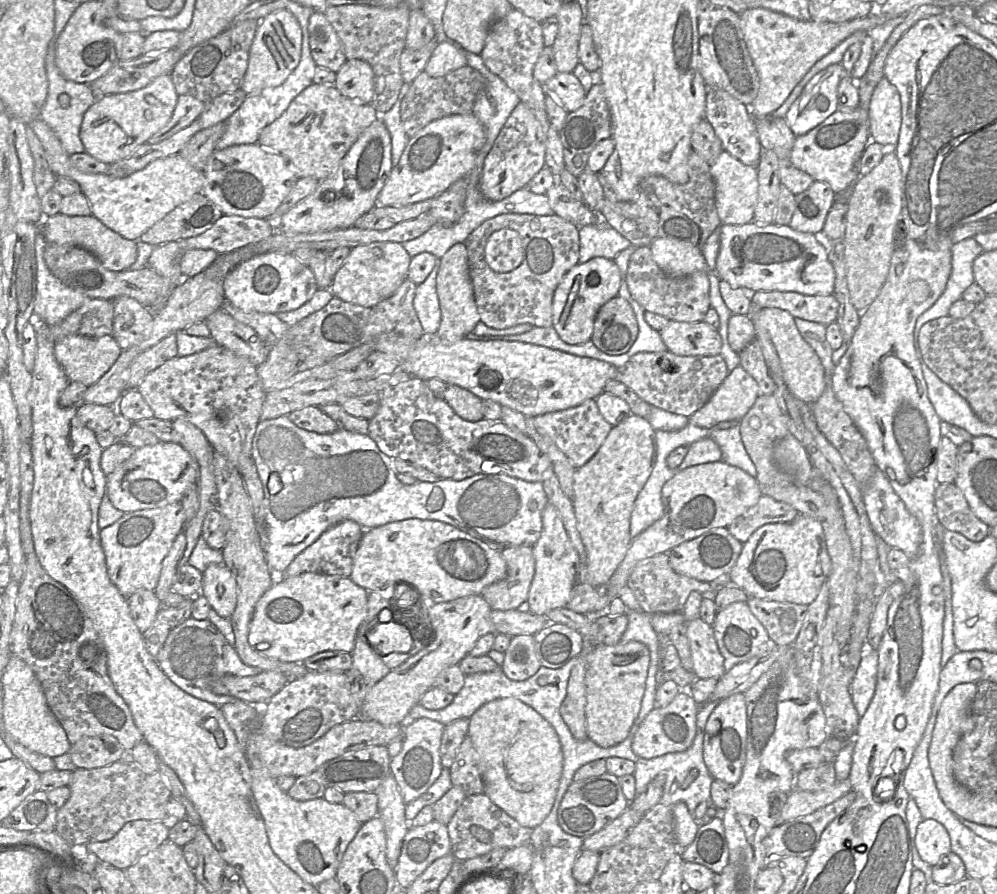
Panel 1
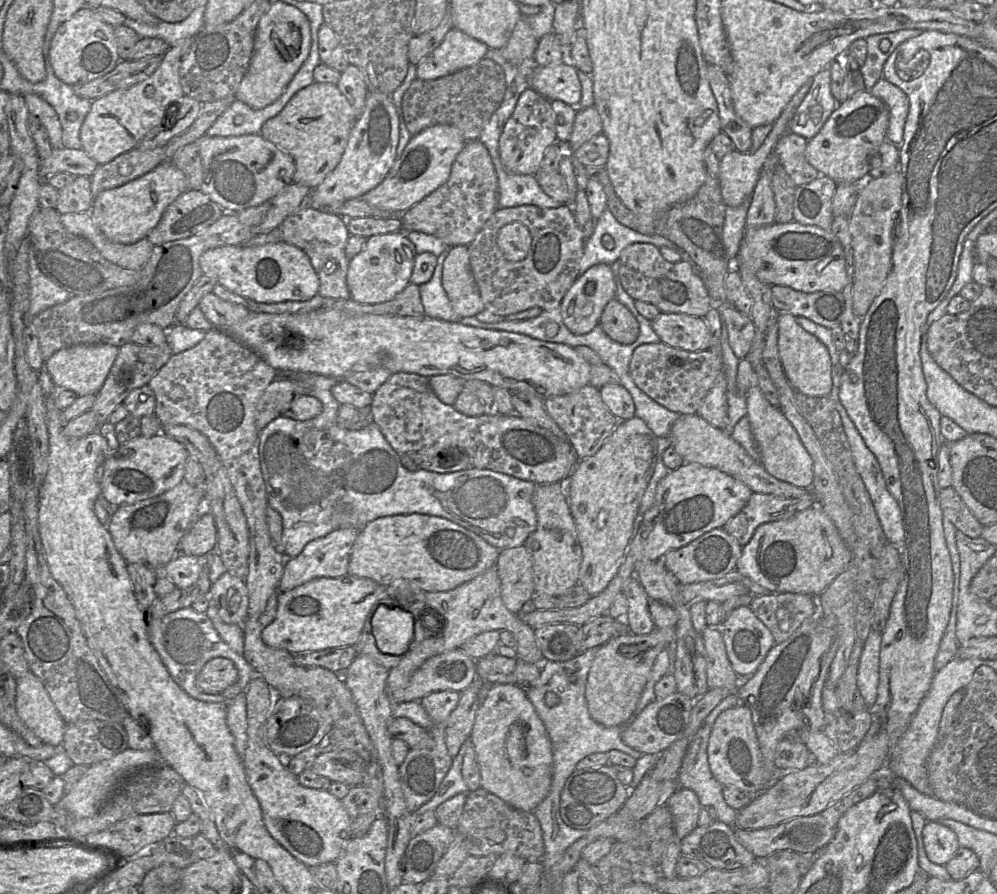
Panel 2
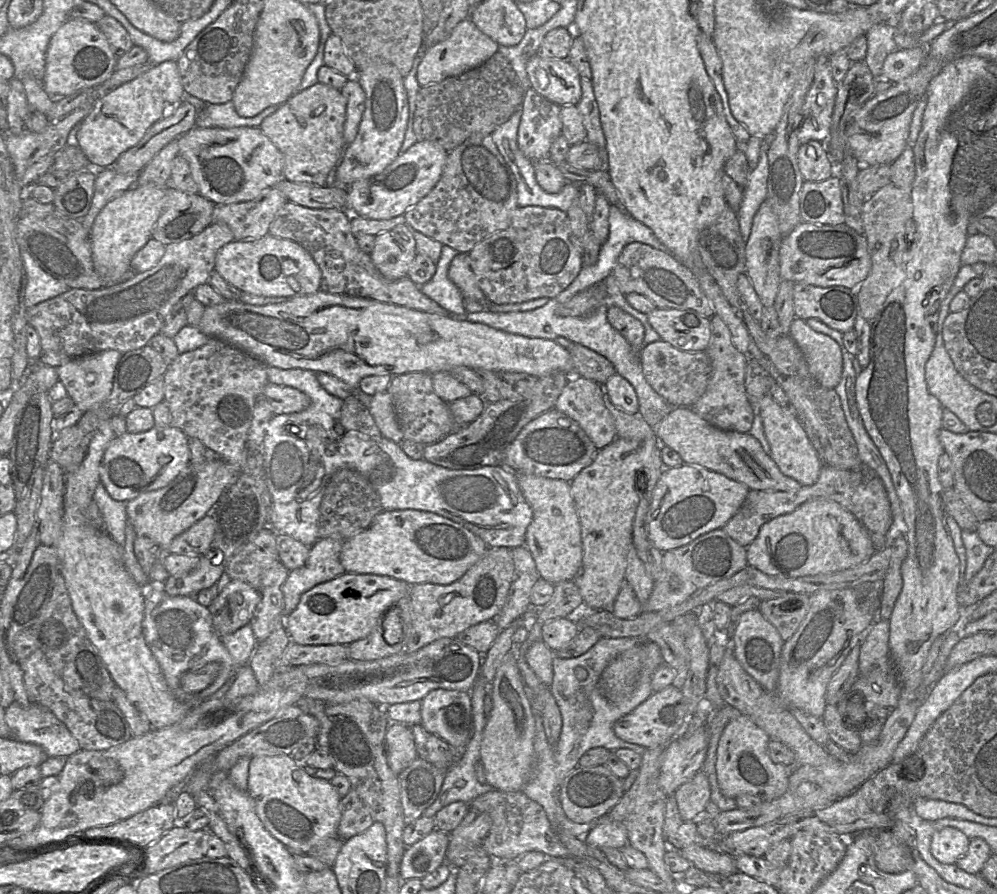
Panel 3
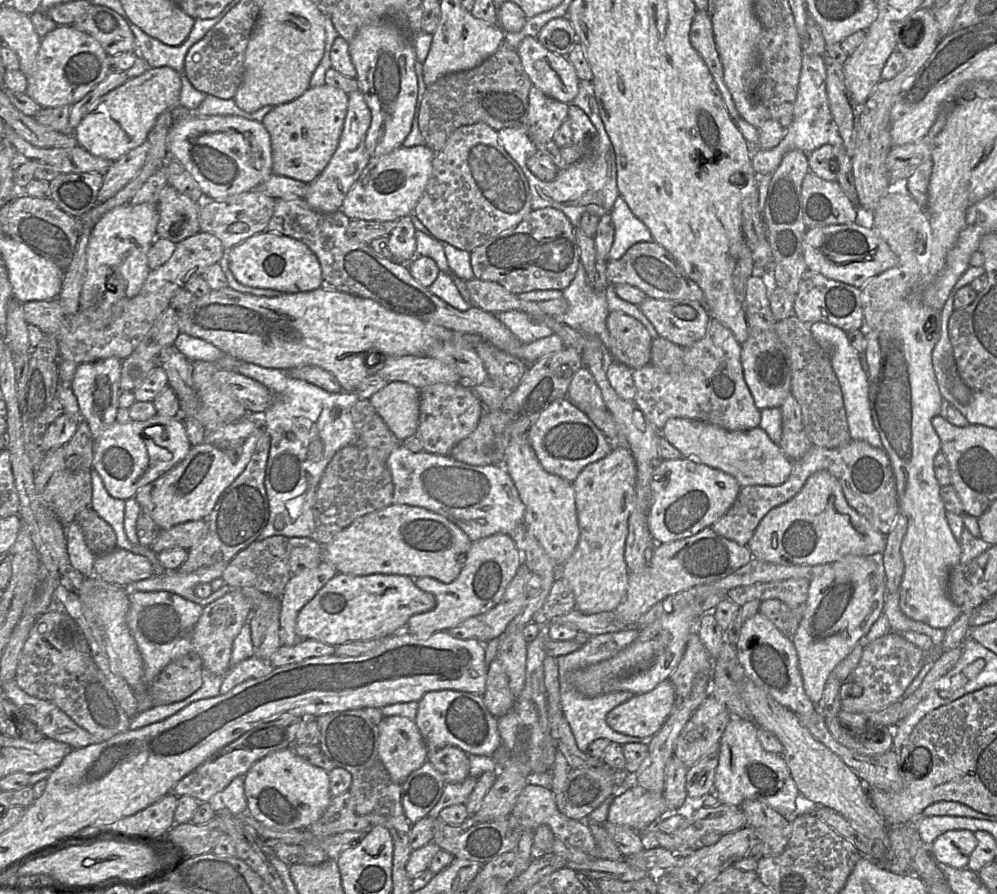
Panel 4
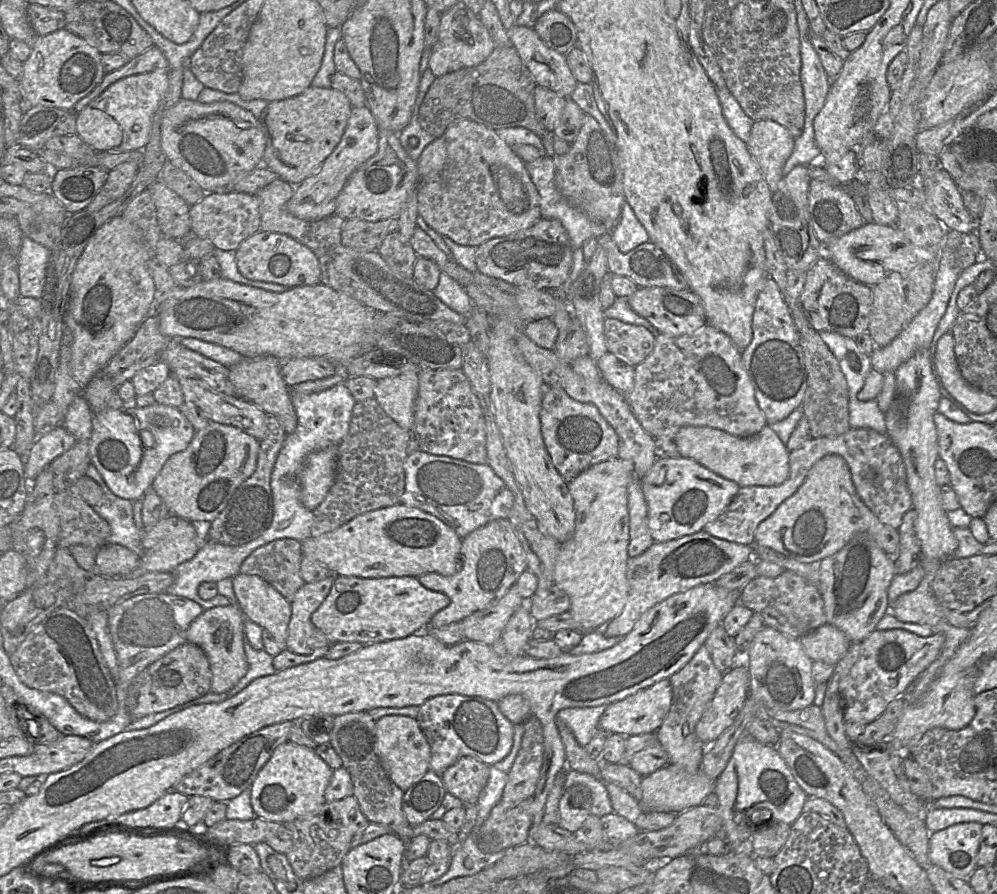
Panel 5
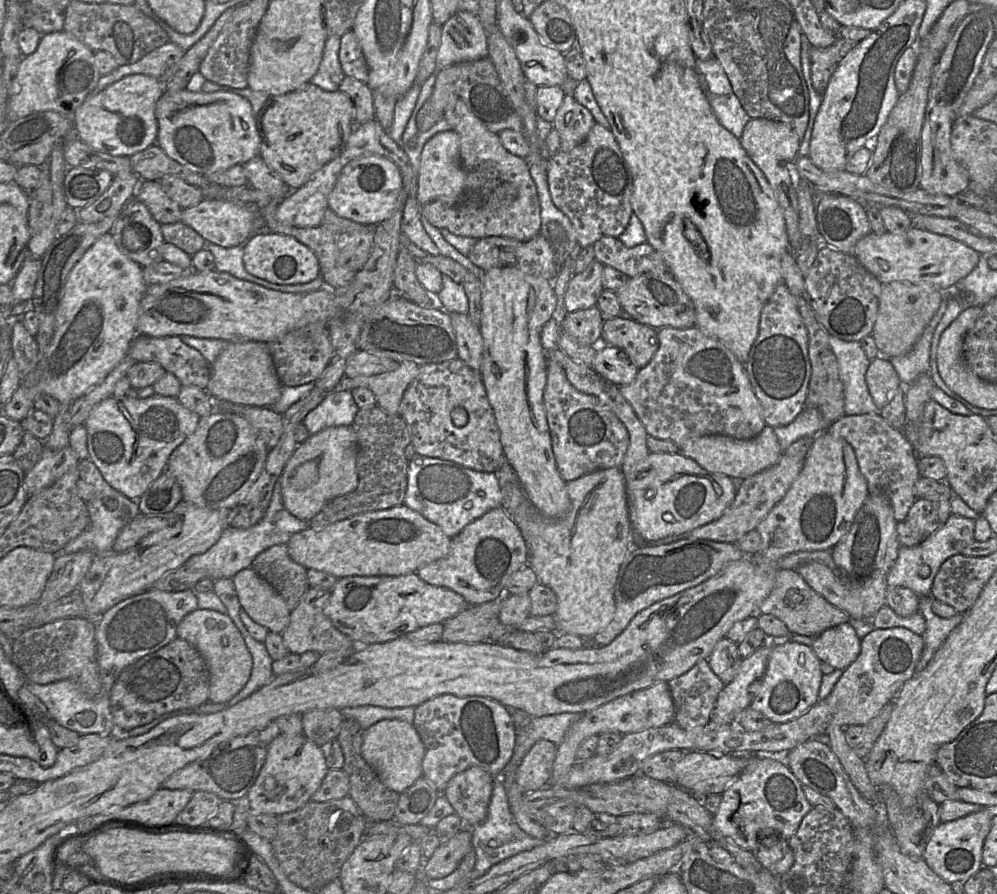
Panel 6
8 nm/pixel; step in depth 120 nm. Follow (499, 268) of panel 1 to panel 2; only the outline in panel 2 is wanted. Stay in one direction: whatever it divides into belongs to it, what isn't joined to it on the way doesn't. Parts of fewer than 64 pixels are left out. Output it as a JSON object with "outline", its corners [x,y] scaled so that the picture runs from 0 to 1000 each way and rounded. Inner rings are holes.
{"outline":[[[521,248],[505,253],[498,263],[498,274],[505,287],[512,293],[526,291],[533,272],[534,265],[530,255]]]}

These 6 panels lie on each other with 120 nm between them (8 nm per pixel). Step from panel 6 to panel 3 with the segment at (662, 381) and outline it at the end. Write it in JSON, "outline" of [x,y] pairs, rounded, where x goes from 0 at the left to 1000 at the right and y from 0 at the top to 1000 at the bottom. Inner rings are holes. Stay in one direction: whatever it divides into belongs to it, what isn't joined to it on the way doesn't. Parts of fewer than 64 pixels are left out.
{"outline":[[[715,351],[712,359],[713,377],[708,394],[713,402],[714,419],[708,437],[693,456],[720,479],[751,483],[758,463],[748,438],[747,422],[751,399],[736,387],[729,364],[719,351]]]}

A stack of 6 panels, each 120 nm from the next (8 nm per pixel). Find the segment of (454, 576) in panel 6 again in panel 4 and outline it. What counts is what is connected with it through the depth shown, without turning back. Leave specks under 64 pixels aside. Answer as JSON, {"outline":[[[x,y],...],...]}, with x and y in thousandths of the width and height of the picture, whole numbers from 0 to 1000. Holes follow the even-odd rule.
{"outline":[[[495,597],[474,605],[463,625],[461,642],[454,651],[446,653],[431,645],[415,648],[420,659],[436,667],[437,678],[432,683],[412,689],[408,706],[421,715],[427,715],[436,707],[449,706],[471,690],[485,687],[502,673],[509,654],[524,630],[524,619],[513,598]]]}

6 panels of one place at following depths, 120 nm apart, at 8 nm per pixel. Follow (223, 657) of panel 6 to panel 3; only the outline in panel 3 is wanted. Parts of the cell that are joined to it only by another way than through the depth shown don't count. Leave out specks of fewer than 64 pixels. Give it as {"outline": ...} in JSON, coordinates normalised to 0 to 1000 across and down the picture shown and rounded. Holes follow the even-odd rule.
{"outline":[[[232,649],[209,678],[216,708],[223,713],[249,699],[260,671],[259,661],[250,653]]]}

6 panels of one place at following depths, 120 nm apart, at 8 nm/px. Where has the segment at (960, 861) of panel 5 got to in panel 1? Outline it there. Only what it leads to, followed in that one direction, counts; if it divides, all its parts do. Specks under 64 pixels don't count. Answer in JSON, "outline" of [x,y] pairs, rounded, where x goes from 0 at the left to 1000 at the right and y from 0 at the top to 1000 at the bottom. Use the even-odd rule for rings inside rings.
{"outline":[[[927,916],[921,923],[919,946],[924,961],[935,970],[954,953],[954,940],[949,926],[936,916]]]}

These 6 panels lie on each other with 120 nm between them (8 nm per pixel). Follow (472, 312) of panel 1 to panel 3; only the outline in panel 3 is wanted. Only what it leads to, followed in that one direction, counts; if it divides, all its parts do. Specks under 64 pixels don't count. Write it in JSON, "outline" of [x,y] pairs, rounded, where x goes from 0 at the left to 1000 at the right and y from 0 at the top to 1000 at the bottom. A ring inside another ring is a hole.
{"outline":[[[459,283],[453,290],[449,310],[459,321],[465,336],[485,339],[486,330],[480,322],[469,283]]]}

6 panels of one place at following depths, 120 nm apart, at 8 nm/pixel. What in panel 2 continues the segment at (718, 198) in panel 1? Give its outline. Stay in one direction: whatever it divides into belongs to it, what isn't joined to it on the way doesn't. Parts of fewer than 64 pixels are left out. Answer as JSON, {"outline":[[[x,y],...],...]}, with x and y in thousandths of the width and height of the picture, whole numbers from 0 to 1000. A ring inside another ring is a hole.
{"outline":[[[814,87],[808,91],[804,97],[794,107],[792,113],[786,120],[784,126],[774,139],[774,144],[768,153],[764,163],[757,170],[742,171],[739,168],[728,172],[723,181],[720,196],[720,204],[723,211],[724,223],[729,232],[738,232],[743,229],[749,221],[753,220],[761,200],[764,187],[769,176],[775,170],[781,154],[790,147],[790,139],[797,128],[800,119],[807,110],[814,95]]]}

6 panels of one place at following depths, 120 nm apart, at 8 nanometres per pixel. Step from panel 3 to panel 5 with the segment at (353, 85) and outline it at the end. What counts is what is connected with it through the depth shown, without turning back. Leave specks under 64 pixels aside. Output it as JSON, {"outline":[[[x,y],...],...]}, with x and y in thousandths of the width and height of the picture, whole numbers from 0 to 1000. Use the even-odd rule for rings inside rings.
{"outline":[[[353,120],[341,159],[326,178],[320,190],[296,208],[294,219],[287,228],[290,238],[307,247],[318,247],[337,239],[337,221],[352,195],[379,167],[380,144],[370,120]]]}

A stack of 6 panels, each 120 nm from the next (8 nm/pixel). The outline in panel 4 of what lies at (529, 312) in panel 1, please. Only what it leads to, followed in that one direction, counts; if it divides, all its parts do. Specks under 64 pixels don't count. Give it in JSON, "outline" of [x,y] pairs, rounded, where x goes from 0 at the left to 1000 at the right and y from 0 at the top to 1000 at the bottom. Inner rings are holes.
{"outline":[[[548,232],[533,235],[520,252],[474,279],[471,294],[475,311],[499,317],[521,330],[536,324],[565,326],[583,293],[575,252],[564,236]]]}

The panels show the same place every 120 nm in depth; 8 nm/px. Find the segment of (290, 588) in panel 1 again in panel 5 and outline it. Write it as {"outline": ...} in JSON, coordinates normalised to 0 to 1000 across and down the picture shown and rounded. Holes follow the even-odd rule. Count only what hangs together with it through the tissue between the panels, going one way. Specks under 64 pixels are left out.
{"outline":[[[336,644],[332,661],[322,678],[313,687],[312,696],[323,706],[333,720],[359,718],[372,721],[409,713],[428,706],[434,689],[448,679],[448,666],[426,658],[418,645],[360,647]]]}

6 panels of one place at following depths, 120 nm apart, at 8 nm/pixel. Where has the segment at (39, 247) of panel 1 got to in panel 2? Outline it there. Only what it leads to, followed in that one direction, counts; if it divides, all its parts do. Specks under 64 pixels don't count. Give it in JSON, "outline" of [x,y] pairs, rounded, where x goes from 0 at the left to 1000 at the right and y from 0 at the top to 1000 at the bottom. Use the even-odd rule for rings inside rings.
{"outline":[[[31,275],[28,283],[30,309],[30,353],[34,355],[44,347],[64,339],[72,330],[47,310],[39,300],[35,282]]]}

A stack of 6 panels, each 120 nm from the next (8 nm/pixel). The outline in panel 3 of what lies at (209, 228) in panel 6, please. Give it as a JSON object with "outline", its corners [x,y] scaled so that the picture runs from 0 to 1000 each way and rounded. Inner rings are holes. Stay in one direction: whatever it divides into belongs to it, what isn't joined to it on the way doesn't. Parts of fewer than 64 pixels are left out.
{"outline":[[[270,210],[251,225],[216,229],[214,249],[227,251],[237,270],[262,266],[270,262],[272,249],[288,226],[278,210]]]}

